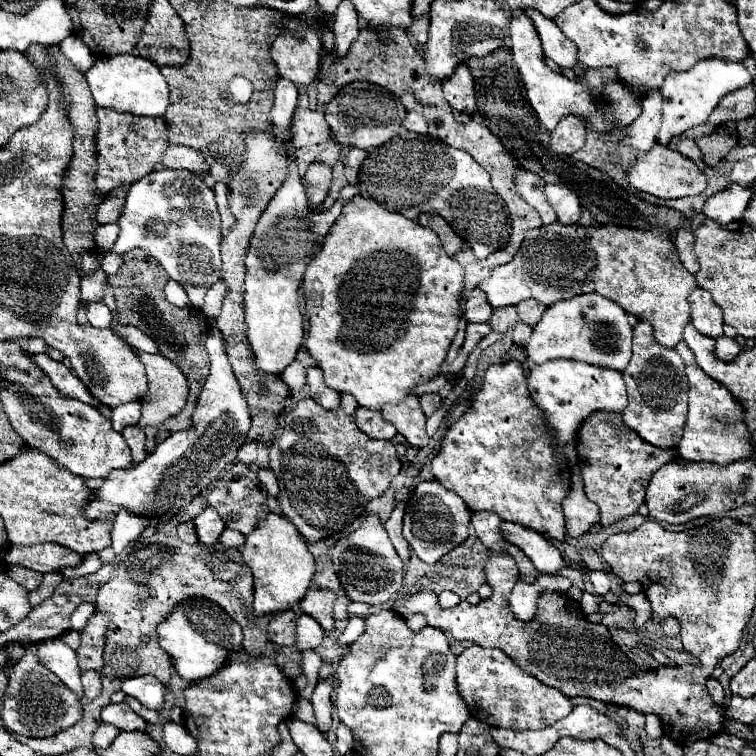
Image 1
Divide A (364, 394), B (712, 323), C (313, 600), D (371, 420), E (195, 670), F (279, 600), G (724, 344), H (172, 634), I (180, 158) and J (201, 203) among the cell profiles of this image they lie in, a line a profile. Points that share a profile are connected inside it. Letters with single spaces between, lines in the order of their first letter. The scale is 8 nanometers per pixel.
A
B
C
D
E H
F
G
I
J

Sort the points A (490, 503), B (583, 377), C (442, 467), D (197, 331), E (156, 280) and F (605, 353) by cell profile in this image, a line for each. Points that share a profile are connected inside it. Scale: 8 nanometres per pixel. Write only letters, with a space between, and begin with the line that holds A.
A C
B
D E
F

